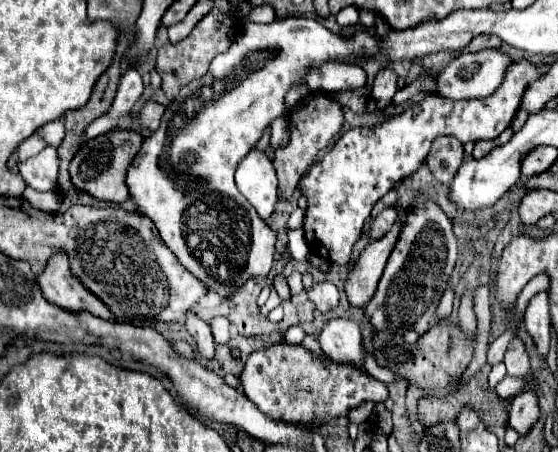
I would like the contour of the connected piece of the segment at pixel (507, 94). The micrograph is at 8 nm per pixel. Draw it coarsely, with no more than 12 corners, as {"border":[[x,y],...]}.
{"border":[[538,65],[498,91],[428,95],[346,131],[308,169],[304,235],[348,265],[372,207],[422,165],[436,137],[496,139]]}

